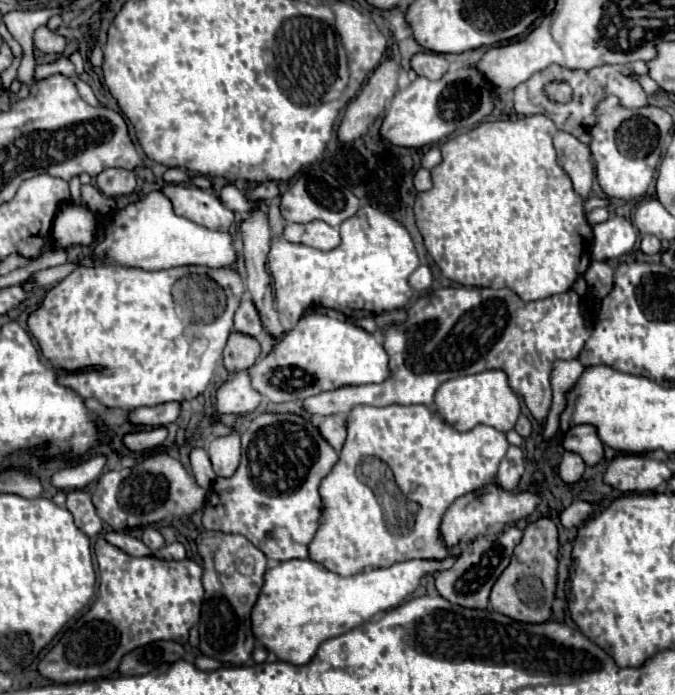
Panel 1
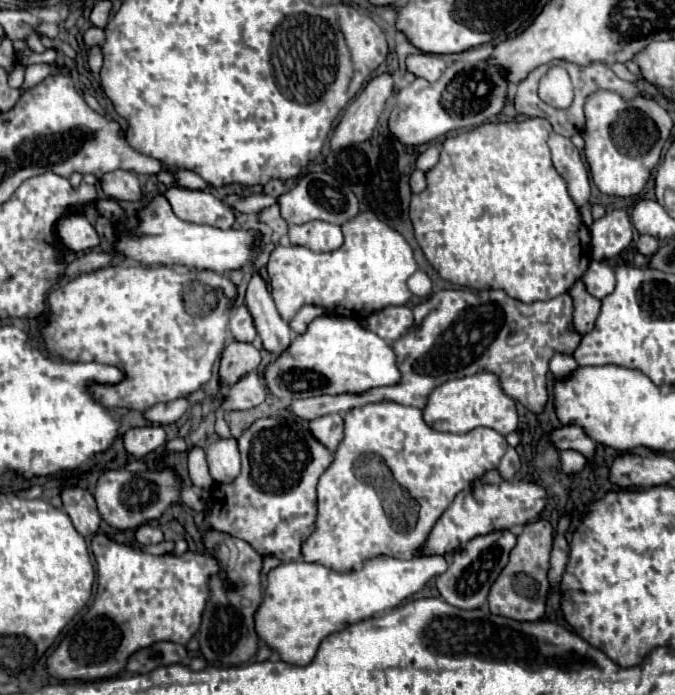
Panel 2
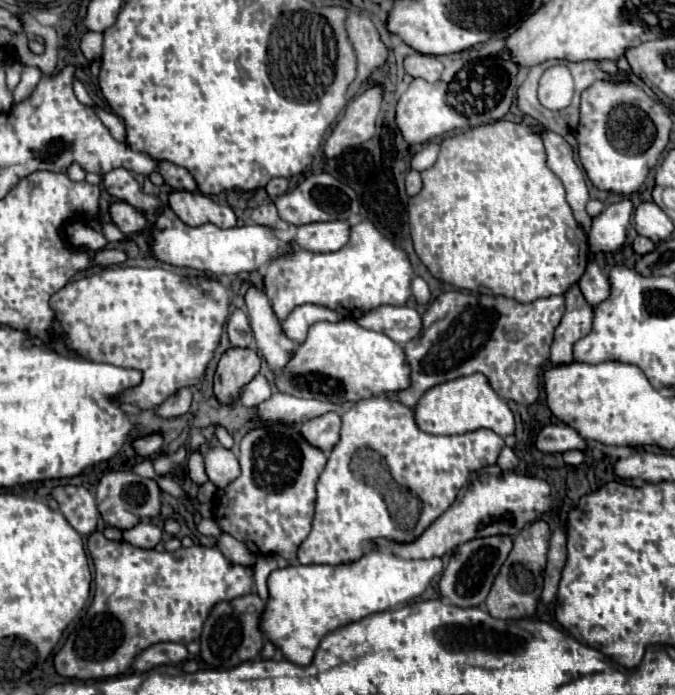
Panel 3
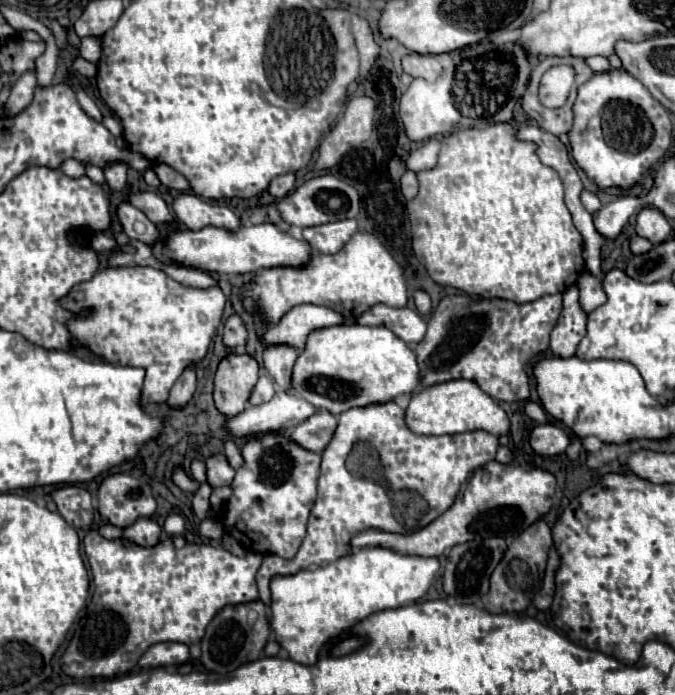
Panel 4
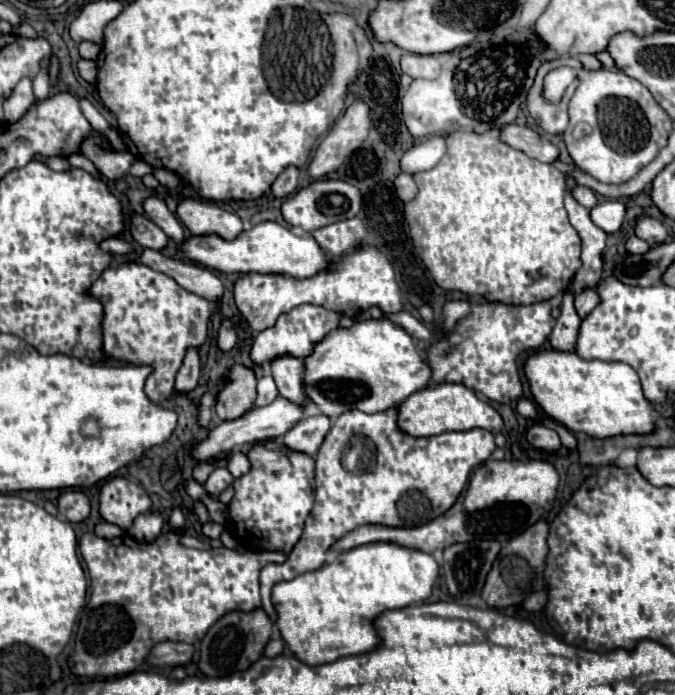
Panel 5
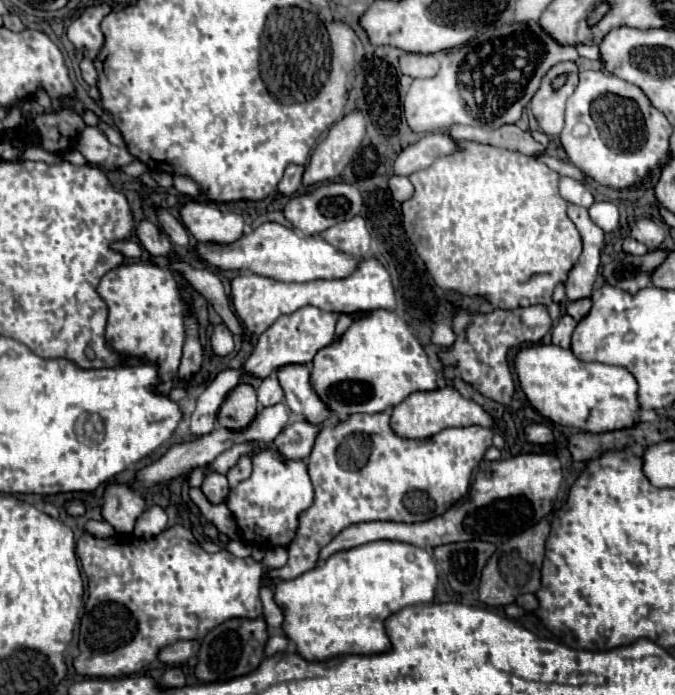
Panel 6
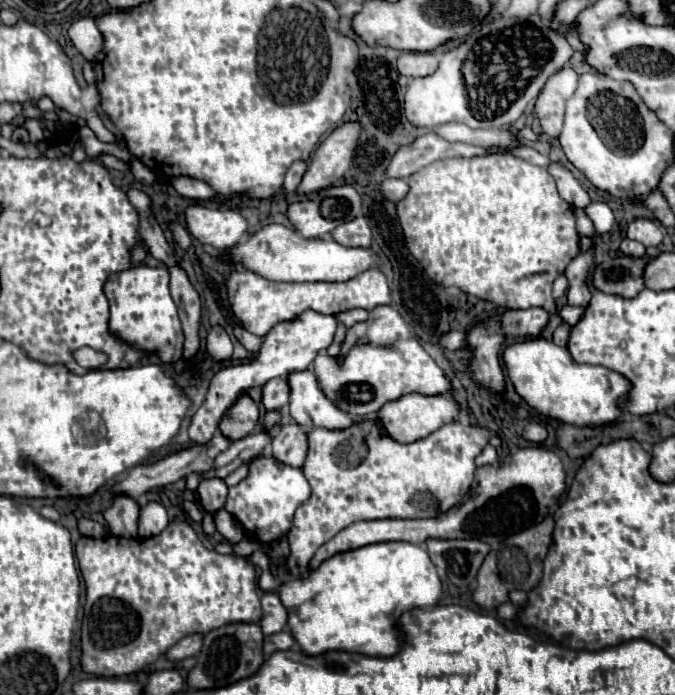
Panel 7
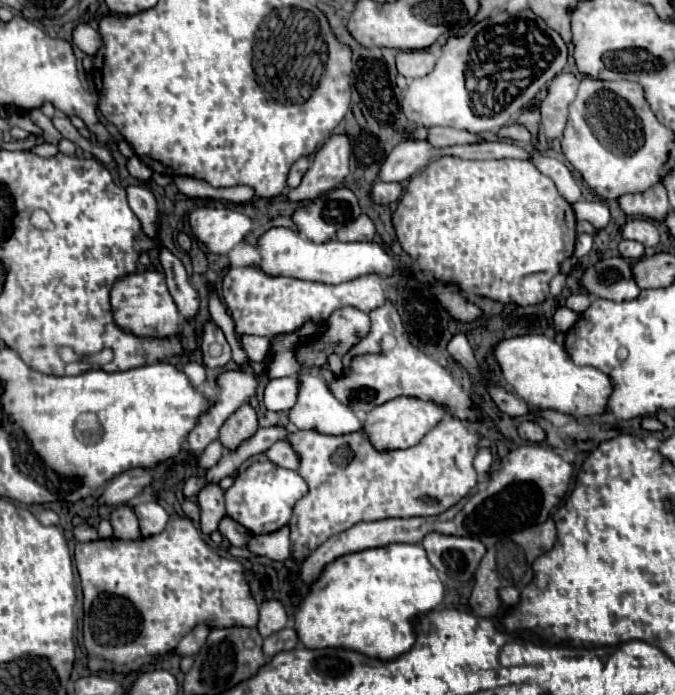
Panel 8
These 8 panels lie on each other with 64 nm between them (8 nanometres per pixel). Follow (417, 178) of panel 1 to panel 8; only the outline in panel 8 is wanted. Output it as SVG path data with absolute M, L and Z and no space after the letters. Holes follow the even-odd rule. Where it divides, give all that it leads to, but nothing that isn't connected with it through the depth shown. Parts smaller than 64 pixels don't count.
M376 182L372 186L372 200L376 204L392 204L402 194L402 186L396 182Z

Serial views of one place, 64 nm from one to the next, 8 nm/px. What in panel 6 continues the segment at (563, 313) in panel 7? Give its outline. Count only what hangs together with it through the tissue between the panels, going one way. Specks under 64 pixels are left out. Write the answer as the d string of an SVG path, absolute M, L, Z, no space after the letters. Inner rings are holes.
M584 298L584 300L576 300L576 302L570 302L566 306L566 312L568 316L572 316L576 322L580 322L590 310L590 298Z

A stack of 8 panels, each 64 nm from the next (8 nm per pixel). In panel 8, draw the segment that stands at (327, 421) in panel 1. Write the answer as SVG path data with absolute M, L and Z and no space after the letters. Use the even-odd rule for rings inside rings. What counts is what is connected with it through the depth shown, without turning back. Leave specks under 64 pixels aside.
M276 442L266 450L266 458L280 466L280 468L288 468L288 470L296 470L298 468L298 456L294 454L294 450L290 448L288 442Z

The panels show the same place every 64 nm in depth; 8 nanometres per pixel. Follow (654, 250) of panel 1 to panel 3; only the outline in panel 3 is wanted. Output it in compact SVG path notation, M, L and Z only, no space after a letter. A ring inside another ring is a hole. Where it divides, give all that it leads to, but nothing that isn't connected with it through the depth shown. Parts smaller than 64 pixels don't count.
M636 236L636 240L632 242L632 248L634 248L636 254L648 254L648 252L654 250L654 242L644 238L644 236Z

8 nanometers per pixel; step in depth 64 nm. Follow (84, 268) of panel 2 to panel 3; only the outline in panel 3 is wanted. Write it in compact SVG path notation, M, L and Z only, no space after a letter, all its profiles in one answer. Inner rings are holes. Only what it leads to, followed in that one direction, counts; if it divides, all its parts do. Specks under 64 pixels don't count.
M102 250L102 252L98 252L98 254L94 256L92 264L112 266L112 264L122 264L122 262L126 262L126 260L128 260L128 256L126 256L124 252L120 252L120 250Z

